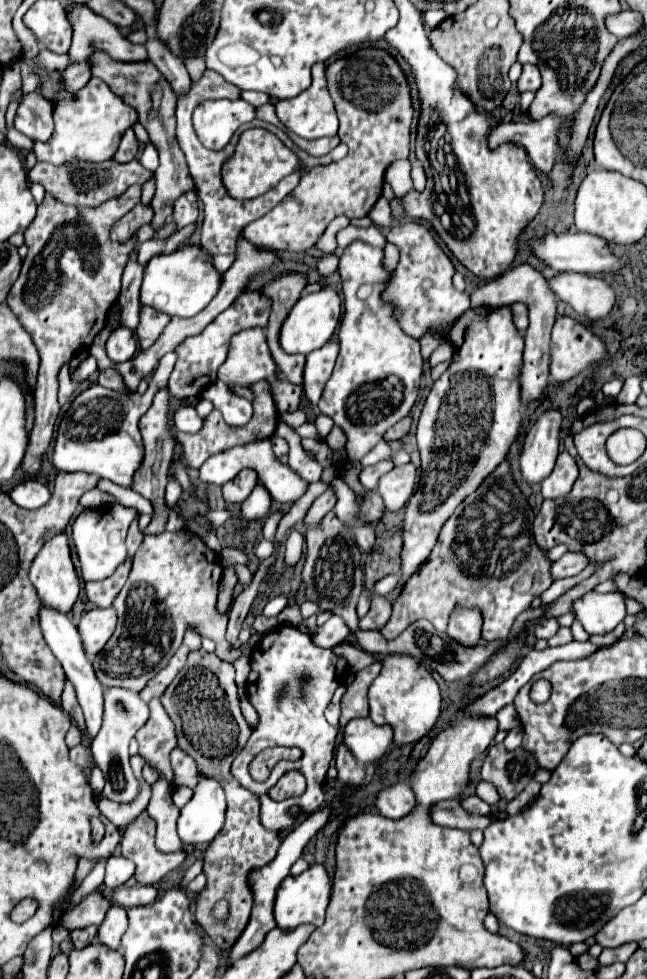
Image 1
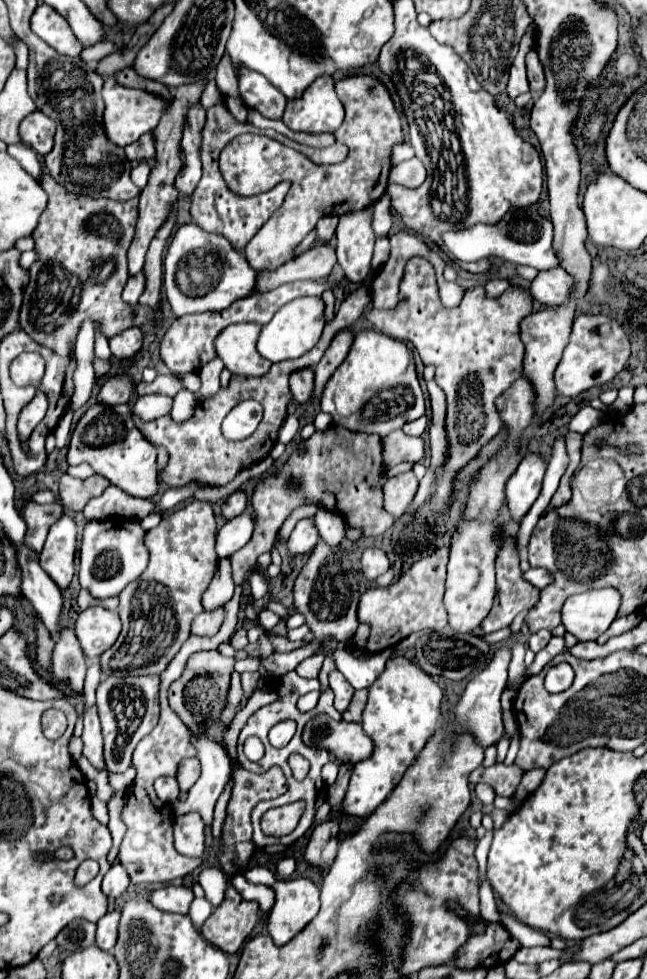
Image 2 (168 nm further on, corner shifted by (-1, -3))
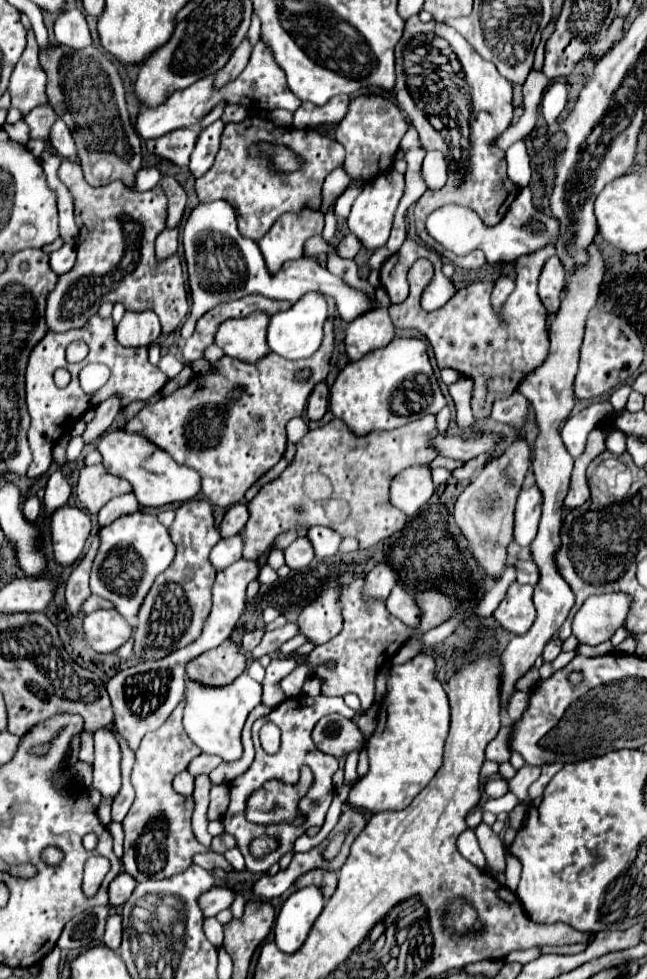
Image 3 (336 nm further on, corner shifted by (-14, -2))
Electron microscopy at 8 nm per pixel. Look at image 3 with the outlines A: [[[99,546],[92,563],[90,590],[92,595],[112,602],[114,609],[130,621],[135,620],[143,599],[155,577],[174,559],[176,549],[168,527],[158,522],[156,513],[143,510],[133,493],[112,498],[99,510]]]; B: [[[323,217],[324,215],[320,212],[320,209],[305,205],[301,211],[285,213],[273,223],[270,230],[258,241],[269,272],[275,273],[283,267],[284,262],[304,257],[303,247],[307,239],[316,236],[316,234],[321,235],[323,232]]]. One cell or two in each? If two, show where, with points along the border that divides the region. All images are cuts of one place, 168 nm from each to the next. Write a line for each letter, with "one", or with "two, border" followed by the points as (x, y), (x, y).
A: two, border (142, 510), (121, 515), (101, 527)
B: one

